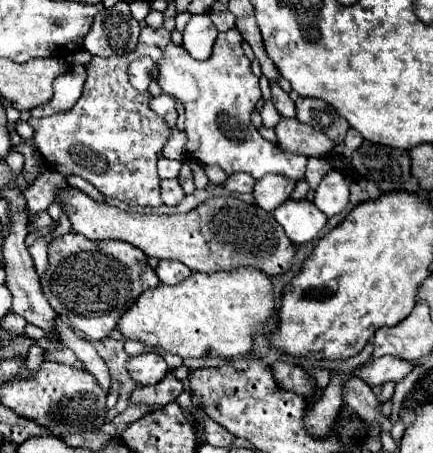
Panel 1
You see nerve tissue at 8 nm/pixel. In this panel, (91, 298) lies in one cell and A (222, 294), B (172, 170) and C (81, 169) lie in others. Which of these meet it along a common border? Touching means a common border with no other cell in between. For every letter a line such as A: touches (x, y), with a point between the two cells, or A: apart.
A: touches (134, 302)
B: apart
C: apart

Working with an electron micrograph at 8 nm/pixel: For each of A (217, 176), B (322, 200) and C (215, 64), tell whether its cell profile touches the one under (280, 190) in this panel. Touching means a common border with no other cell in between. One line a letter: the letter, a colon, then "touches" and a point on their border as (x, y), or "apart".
A: apart
B: apart
C: touches (279, 173)

